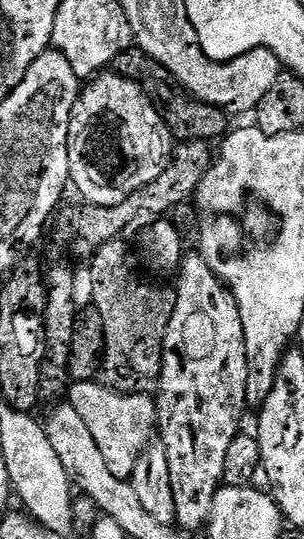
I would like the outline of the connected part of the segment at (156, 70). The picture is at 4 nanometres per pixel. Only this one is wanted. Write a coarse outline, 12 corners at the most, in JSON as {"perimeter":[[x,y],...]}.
{"perimeter":[[132,46],[113,68],[142,84],[180,141],[226,137],[228,113]]}

